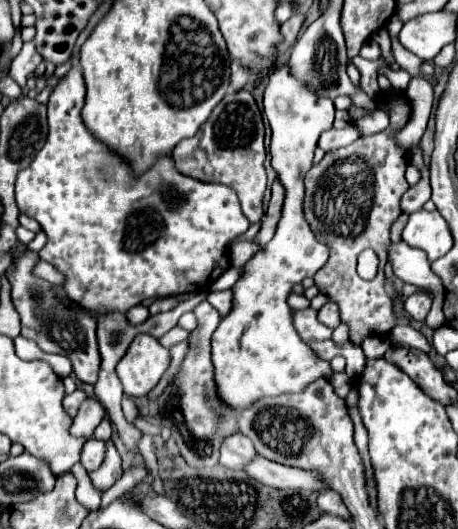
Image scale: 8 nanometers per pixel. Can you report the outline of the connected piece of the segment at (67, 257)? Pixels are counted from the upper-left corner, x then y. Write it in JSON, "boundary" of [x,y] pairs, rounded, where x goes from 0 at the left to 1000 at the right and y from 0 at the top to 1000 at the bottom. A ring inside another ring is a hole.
{"boundary":[[[162,125],[109,178],[105,265],[96,280],[35,340],[35,382],[44,401],[83,416],[105,442],[105,461],[87,473],[87,488],[144,518],[140,548],[148,563],[205,594],[231,586],[275,590],[319,563],[459,544],[502,503],[502,457],[546,427],[524,397],[515,363],[489,348],[450,348],[393,329],[371,295],[358,295],[328,325],[293,340],[275,302],[214,272],[179,234],[175,208],[183,200],[183,178],[179,132]]]}

